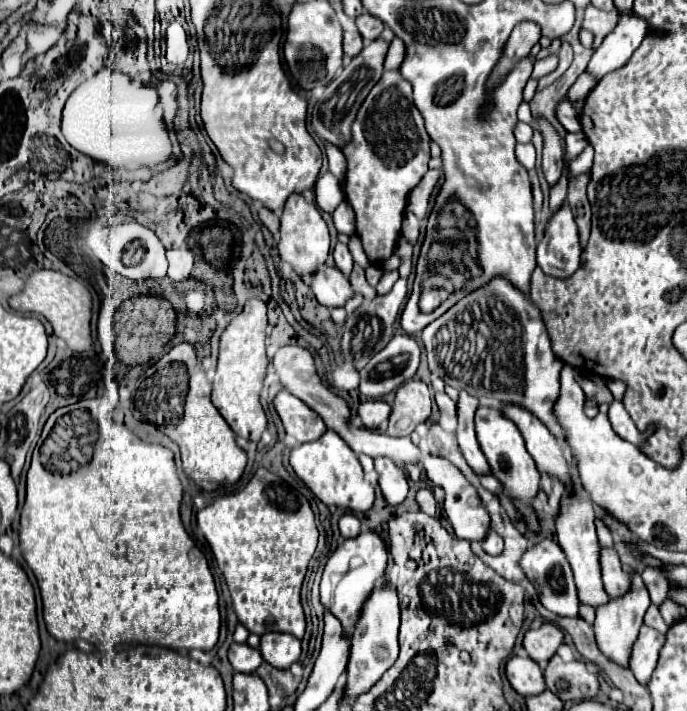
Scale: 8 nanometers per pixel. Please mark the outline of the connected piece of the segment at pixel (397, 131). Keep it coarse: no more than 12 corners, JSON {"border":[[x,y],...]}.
{"border":[[398,69],[358,109],[346,201],[372,263],[400,237],[430,137]]}

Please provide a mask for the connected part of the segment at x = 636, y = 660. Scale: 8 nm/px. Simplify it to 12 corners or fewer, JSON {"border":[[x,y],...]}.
{"border":[[642,627],[630,671],[648,685],[666,635]]}

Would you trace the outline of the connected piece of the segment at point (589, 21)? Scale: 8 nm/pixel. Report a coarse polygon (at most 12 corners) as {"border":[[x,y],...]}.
{"border":[[586,9],[582,27],[594,35],[594,47],[614,29],[619,11]]}

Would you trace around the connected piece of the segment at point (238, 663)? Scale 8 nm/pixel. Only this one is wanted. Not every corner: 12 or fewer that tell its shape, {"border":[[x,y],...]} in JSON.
{"border":[[232,643],[228,659],[234,671],[254,673],[262,663],[258,649]]}

